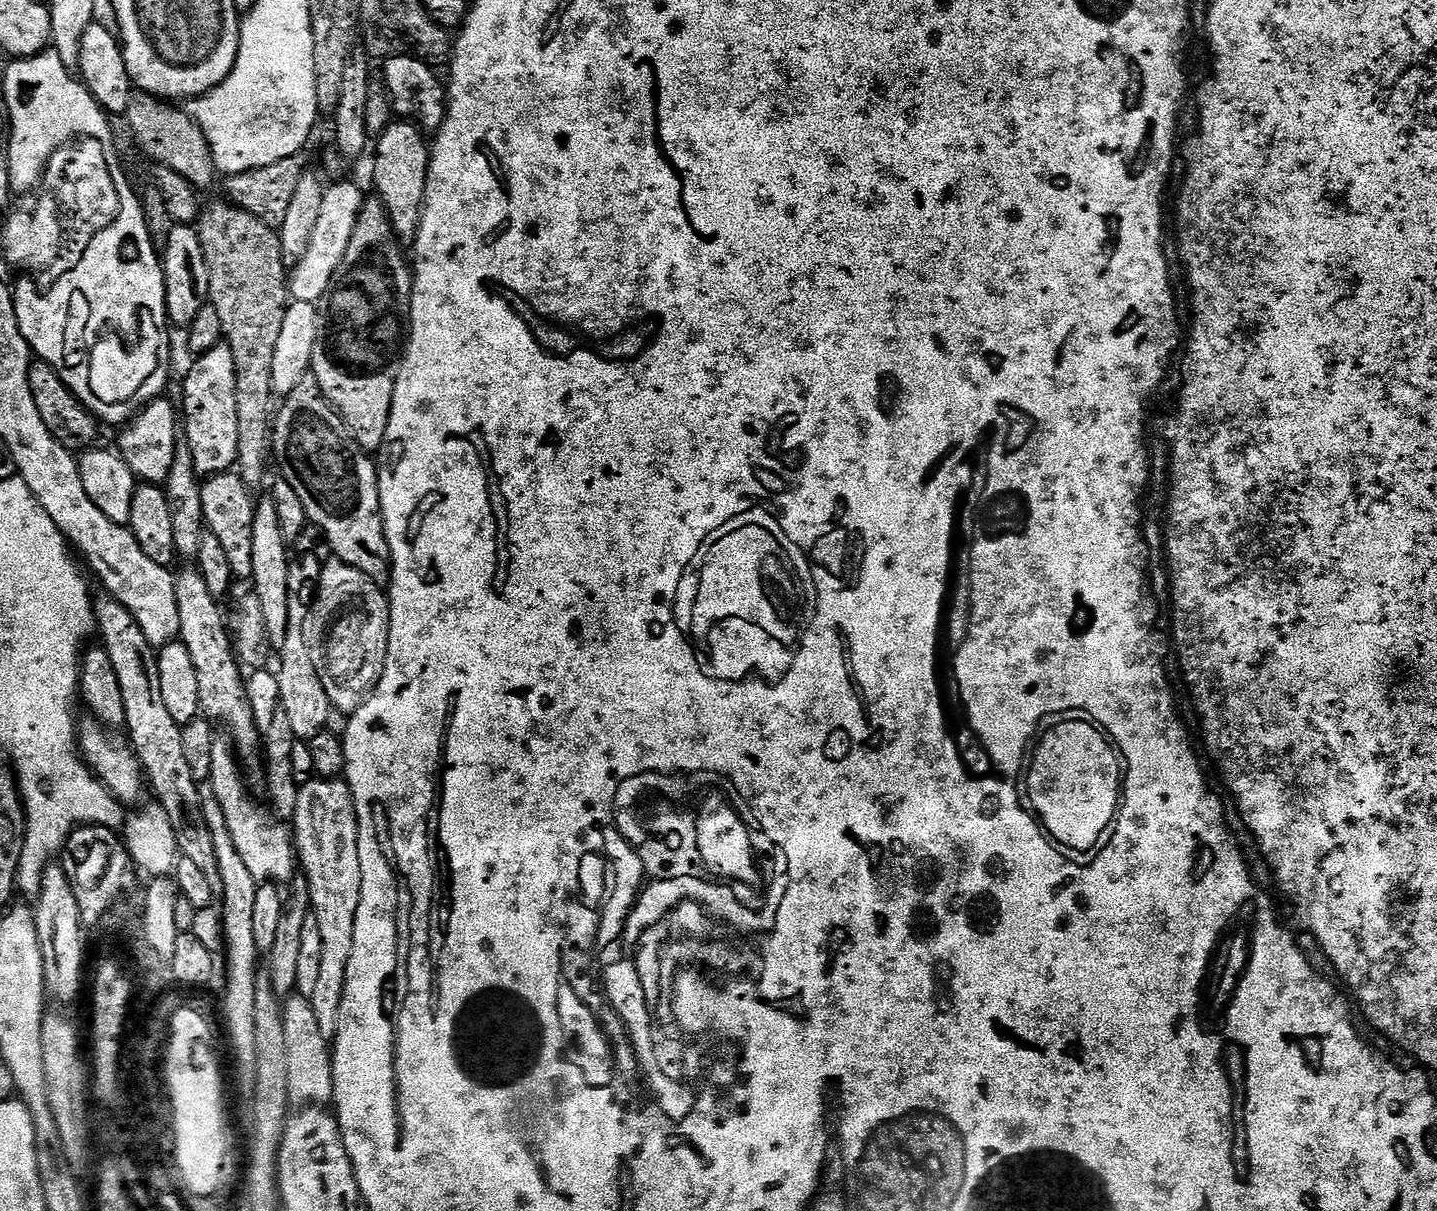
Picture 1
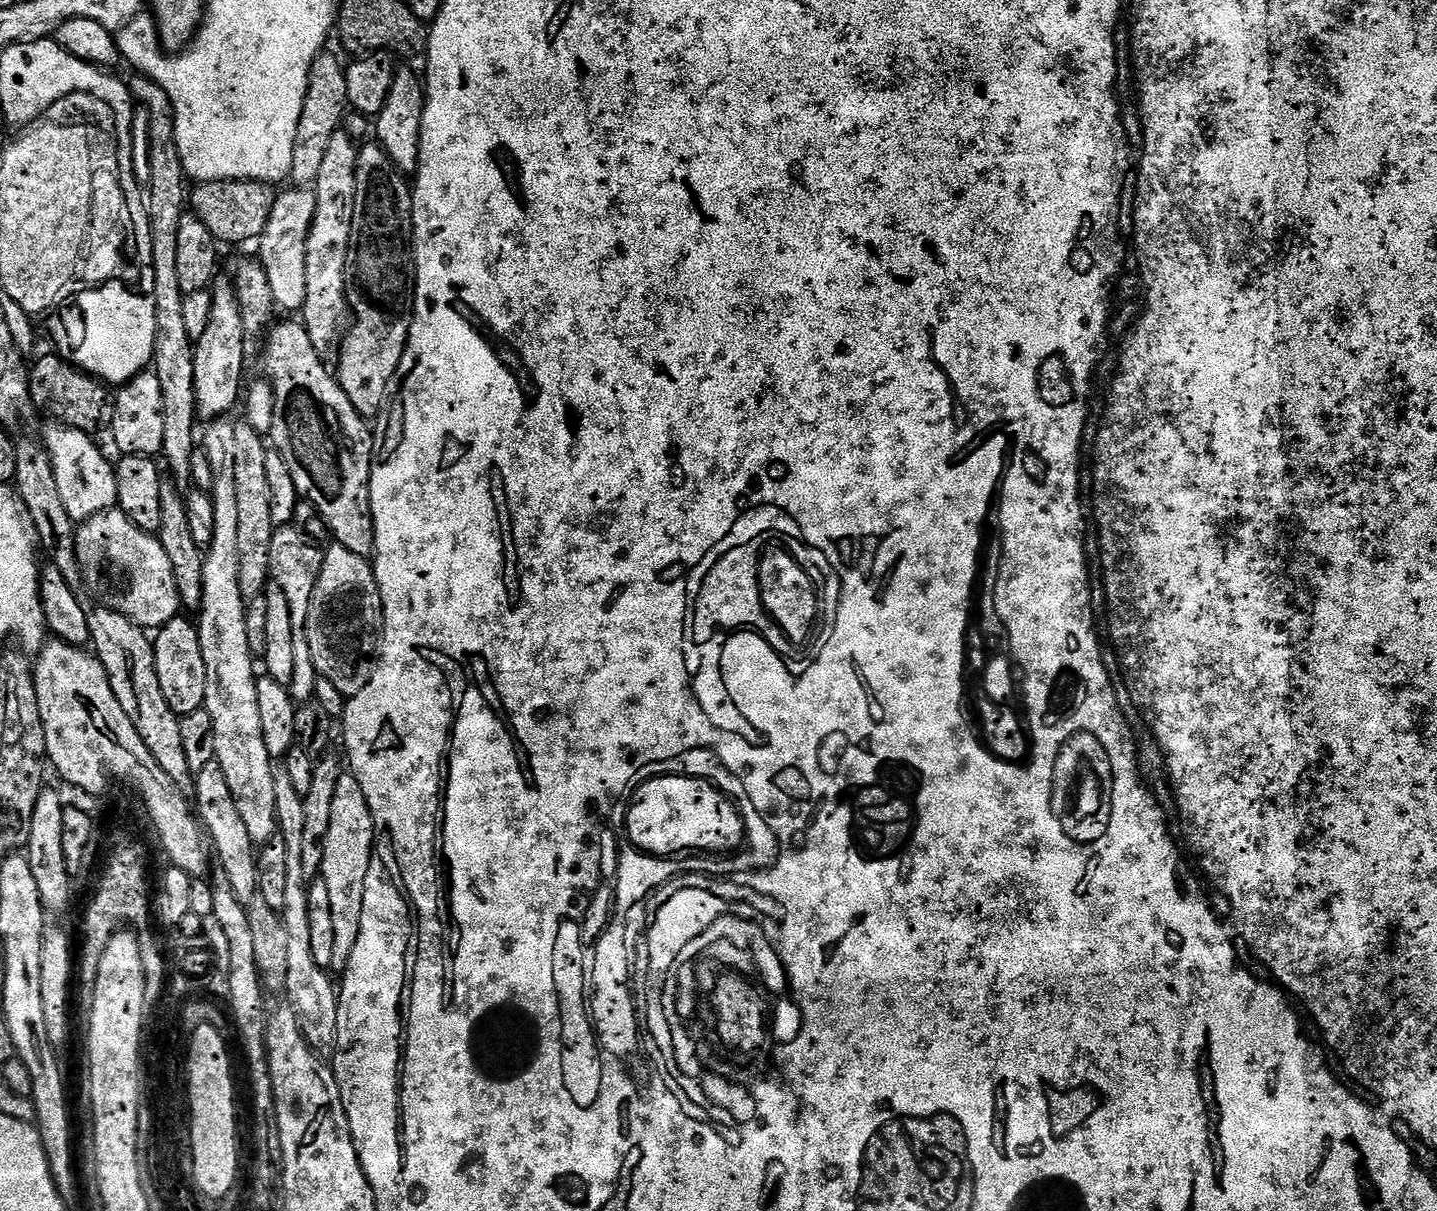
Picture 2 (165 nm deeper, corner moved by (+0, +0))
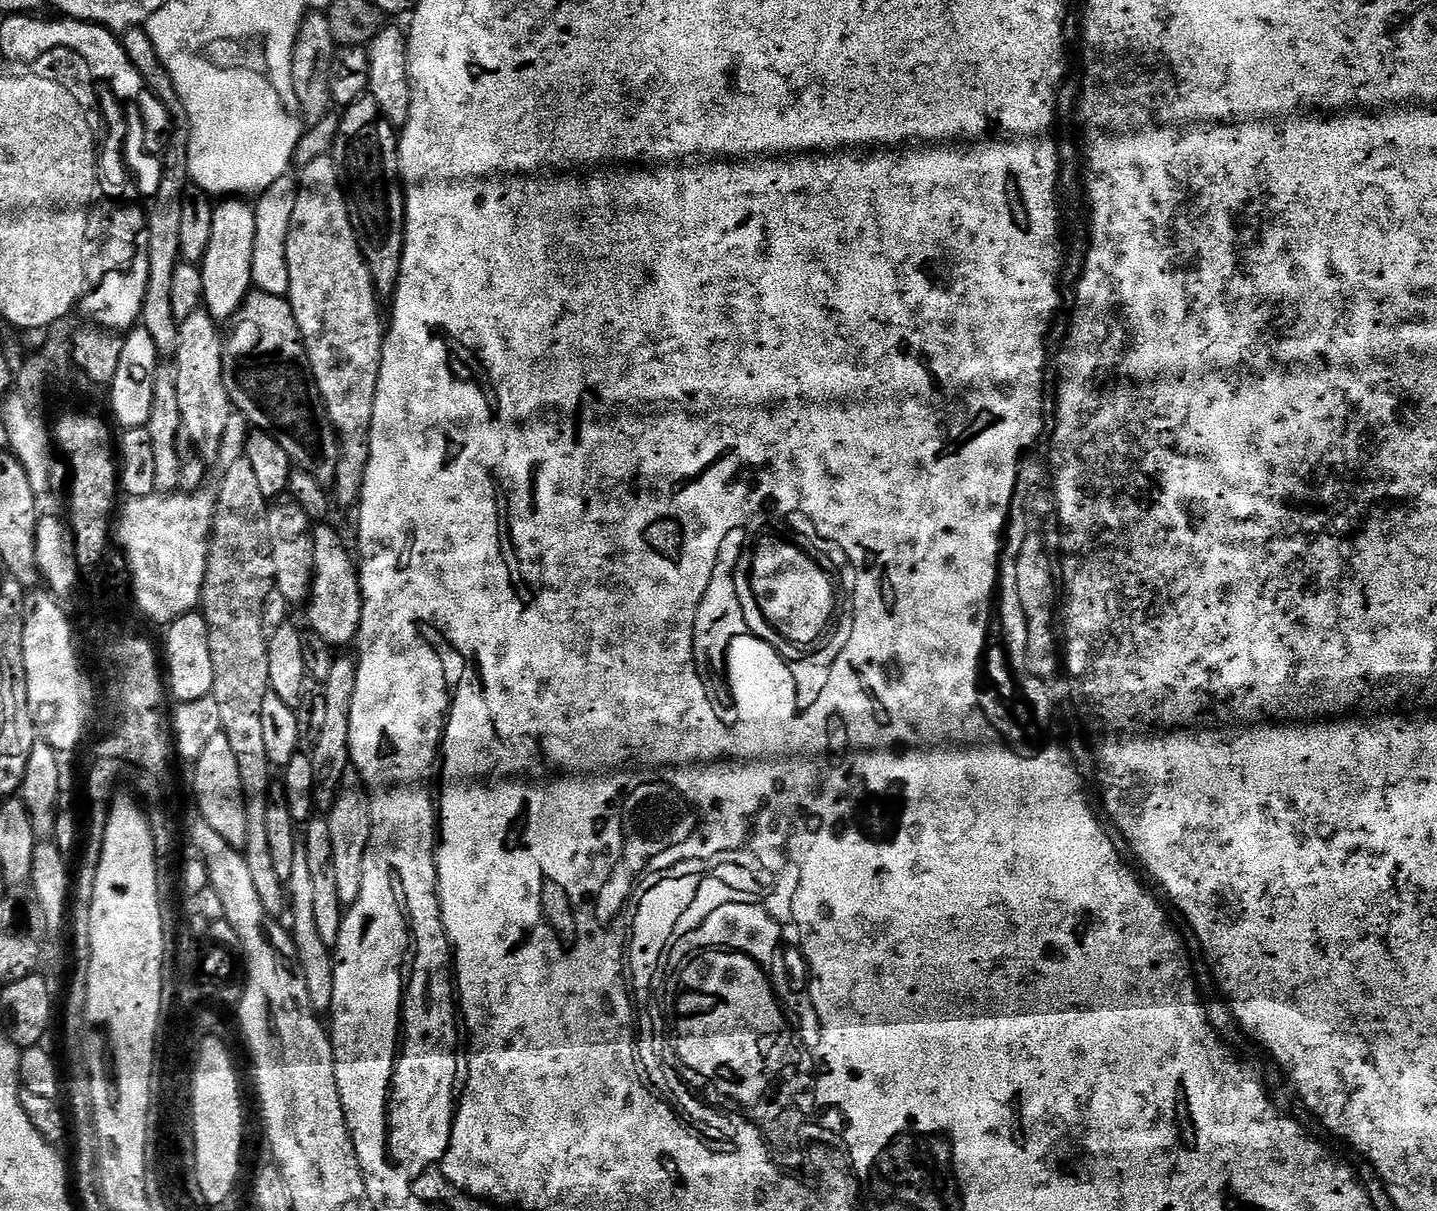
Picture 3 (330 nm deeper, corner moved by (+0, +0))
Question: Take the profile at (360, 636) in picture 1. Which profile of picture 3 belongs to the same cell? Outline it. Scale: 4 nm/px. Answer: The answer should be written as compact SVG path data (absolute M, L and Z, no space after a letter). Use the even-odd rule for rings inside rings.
M320 526L315 529L314 572L312 573L312 590L308 608L308 620L312 623L311 631L321 636L331 646L348 644L360 635L364 595L360 593L360 577L354 556L348 553L344 540L332 528Z

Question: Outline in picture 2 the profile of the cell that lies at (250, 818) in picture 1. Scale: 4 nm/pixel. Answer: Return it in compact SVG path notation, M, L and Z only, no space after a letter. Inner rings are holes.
M216 418L211 421L212 424L208 429L203 429L202 432L202 451L206 454L207 460L210 462L210 474L212 475L212 491L210 493L214 502L214 536L204 552L204 565L202 566L202 602L198 609L198 638L202 646L202 662L206 662L206 698L204 699L203 708L210 714L210 722L214 722L214 750L216 758L214 763L222 766L222 774L226 774L226 786L230 786L230 794L234 798L234 806L238 806L238 814L242 817L242 823L246 825L246 831L250 833L250 838L253 844L259 846L266 843L271 836L277 835L276 827L276 811L274 810L274 757L266 750L266 742L262 739L262 717L258 714L258 690L256 689L256 681L258 679L258 668L254 663L254 657L250 650L250 643L247 637L247 612L246 601L240 583L238 582L238 497L236 497L236 489L234 483L234 461L235 461L235 439L234 430L236 424L228 418Z

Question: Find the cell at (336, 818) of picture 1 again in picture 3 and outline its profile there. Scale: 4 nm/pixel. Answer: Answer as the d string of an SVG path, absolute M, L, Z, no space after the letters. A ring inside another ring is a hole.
M349 766L344 775L344 787L326 816L330 826L330 838L334 842L334 874L338 881L338 898L343 904L353 904L362 890L362 858L366 858L366 846L370 842L372 803L361 781L360 773Z

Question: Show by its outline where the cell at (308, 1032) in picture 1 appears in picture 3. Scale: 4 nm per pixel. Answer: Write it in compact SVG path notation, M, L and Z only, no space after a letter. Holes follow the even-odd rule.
M302 846L294 850L294 866L286 882L286 891L290 897L290 931L292 940L300 955L302 974L306 974L306 990L310 994L310 1006L317 1014L331 1009L334 998L334 956L318 935L318 926L314 923L314 882L310 875L310 866L306 863L306 850Z

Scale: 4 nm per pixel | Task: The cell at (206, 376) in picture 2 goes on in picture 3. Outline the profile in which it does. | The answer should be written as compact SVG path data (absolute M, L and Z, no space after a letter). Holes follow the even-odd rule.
M224 198L214 207L214 231L210 237L210 250L200 268L204 287L203 307L217 322L231 321L253 291L252 263L254 262L254 230L256 210L247 199Z

